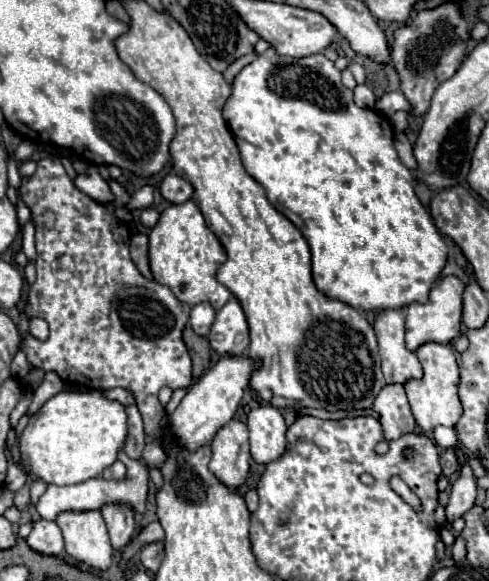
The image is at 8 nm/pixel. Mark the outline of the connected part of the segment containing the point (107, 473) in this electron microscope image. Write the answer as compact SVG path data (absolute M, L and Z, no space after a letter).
M116 460L114 464L110 464L106 470L104 470L104 478L106 480L122 480L126 476L126 466L120 462L120 460Z

